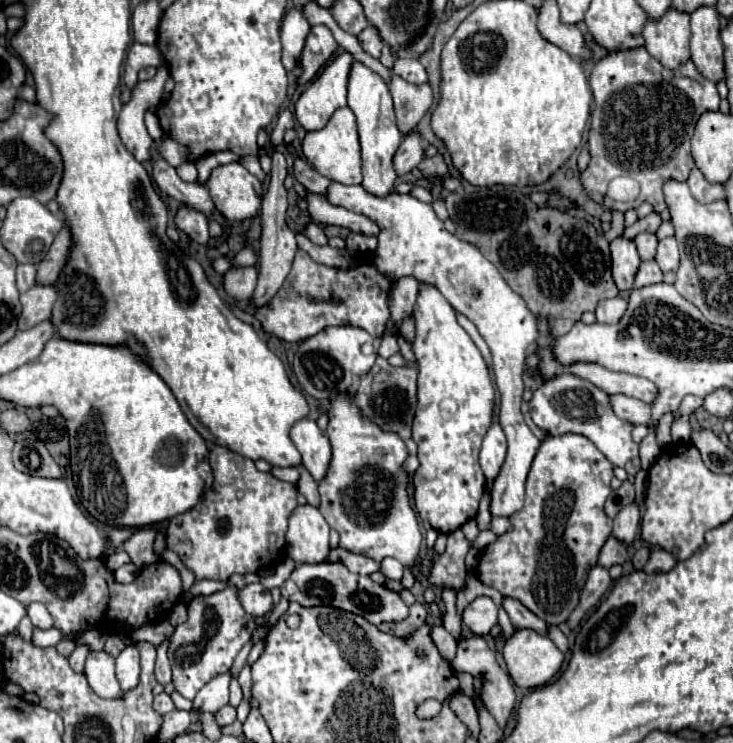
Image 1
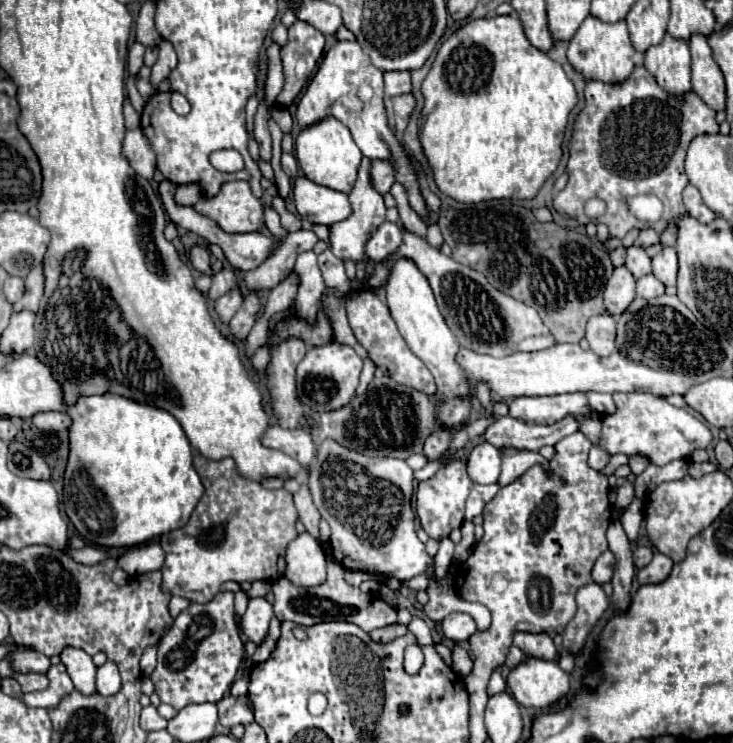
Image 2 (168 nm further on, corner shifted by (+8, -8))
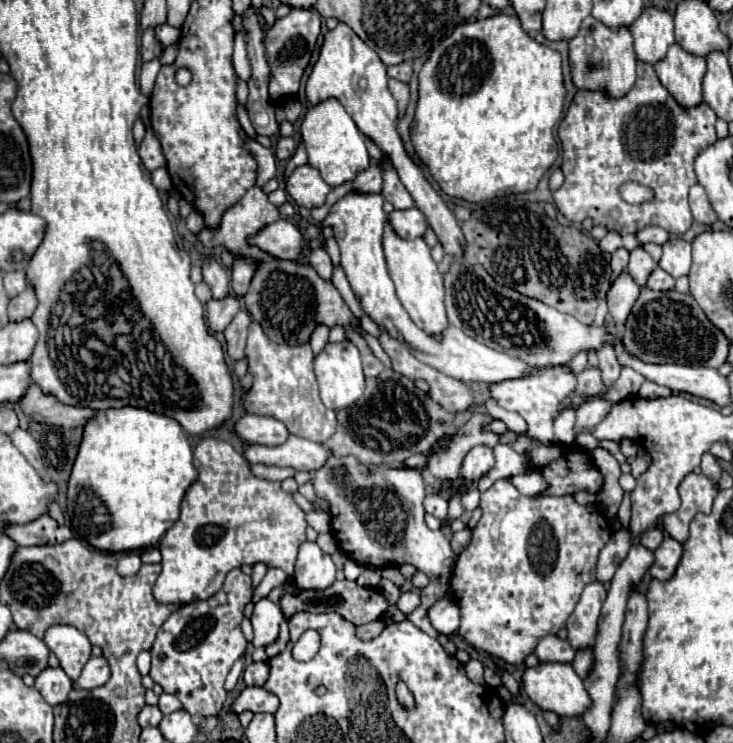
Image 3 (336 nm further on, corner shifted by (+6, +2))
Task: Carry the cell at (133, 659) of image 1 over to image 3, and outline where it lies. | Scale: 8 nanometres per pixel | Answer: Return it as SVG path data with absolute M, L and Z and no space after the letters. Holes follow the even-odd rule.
M98 656L98 658L90 658L86 662L80 678L74 682L74 688L92 690L92 688L106 684L108 680L110 680L110 664L106 664L104 656Z

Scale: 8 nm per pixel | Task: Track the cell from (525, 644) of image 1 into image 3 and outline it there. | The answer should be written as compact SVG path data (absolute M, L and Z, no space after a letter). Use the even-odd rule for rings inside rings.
M540 662L534 668L526 668L522 674L522 688L528 698L542 710L550 710L560 716L582 716L582 712L592 704L588 692L584 690L582 678L574 672L570 664L562 662Z

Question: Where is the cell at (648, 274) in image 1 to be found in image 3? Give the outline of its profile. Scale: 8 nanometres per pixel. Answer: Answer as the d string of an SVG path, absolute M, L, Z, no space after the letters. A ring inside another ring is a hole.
M656 268L648 276L646 288L650 288L650 290L672 290L674 288L674 278L670 274L666 274L662 268Z

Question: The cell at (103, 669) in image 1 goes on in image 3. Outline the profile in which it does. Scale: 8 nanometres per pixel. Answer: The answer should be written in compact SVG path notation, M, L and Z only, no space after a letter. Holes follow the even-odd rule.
M52 626L44 636L46 646L58 656L62 670L78 680L84 664L92 656L92 644L86 640L84 632L78 632L74 626Z

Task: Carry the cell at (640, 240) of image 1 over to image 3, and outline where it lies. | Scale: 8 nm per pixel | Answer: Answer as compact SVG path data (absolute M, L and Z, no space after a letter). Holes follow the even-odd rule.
M634 248L630 252L630 264L628 264L628 272L632 274L632 278L644 286L646 278L650 276L650 272L656 268L658 264L654 262L654 258L644 250L644 248Z

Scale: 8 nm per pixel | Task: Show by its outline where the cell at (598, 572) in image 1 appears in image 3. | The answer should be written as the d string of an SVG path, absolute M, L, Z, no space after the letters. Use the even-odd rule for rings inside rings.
M590 582L586 584L580 602L576 604L576 610L568 618L568 642L574 650L584 650L594 646L594 636L598 630L598 618L600 608L606 598L606 588L602 582Z

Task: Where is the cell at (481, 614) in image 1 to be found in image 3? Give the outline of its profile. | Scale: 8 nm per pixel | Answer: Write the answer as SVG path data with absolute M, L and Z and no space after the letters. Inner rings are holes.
M438 600L430 610L428 618L440 634L454 634L460 628L460 612L452 600Z

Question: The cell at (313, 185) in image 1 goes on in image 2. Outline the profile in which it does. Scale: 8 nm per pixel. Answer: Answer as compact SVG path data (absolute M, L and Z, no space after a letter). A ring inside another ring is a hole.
M282 154L282 170L284 170L290 178L296 178L296 176L298 176L298 162L296 162L294 154Z

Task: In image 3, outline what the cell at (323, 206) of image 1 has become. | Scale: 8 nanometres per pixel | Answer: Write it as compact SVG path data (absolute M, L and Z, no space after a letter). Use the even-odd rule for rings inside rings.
M408 208L408 210L394 210L388 214L388 224L394 228L394 232L404 238L404 240L414 240L424 234L428 228L426 216L418 208Z

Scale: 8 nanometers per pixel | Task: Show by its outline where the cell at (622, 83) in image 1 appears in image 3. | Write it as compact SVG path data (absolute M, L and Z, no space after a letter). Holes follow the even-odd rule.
M642 60L638 62L638 78L636 78L636 84L634 84L632 90L630 90L626 96L622 96L622 98L610 96L606 90L578 90L576 96L574 96L574 100L572 100L572 104L570 104L570 108L568 108L568 112L566 112L566 116L564 116L564 120L562 120L560 126L558 126L558 138L560 138L560 144L562 144L562 150L564 150L564 152L562 152L564 184L554 192L554 202L556 202L558 210L560 210L568 220L582 222L584 218L592 218L594 224L604 224L608 230L616 230L616 232L620 232L620 234L636 234L638 230L642 230L644 226L650 226L650 224L656 224L656 226L664 228L664 230L670 232L670 234L682 234L682 232L686 232L686 230L690 228L690 224L692 224L692 212L690 212L690 206L688 206L688 188L696 184L696 174L694 174L692 164L694 164L694 158L696 158L706 146L710 146L710 144L716 140L714 122L716 122L716 114L714 114L714 110L712 110L706 102L700 102L700 104L690 106L690 108L680 106L680 104L670 96L670 92L660 84L660 80L658 80L658 76L656 76L652 64L642 62ZM630 180L632 180L632 182L638 182L638 184L644 184L644 186L650 186L650 188L654 190L654 194L656 194L654 200L648 202L648 204L642 204L642 206L626 204L626 202L620 198L618 188L620 188L620 184L630 182Z

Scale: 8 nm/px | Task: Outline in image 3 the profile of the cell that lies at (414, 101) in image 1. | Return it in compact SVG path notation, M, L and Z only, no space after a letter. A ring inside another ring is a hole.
M390 78L390 80L388 80L388 86L390 86L392 96L394 96L396 102L398 102L398 116L402 118L402 116L404 116L404 110L406 110L406 106L408 106L408 84Z

